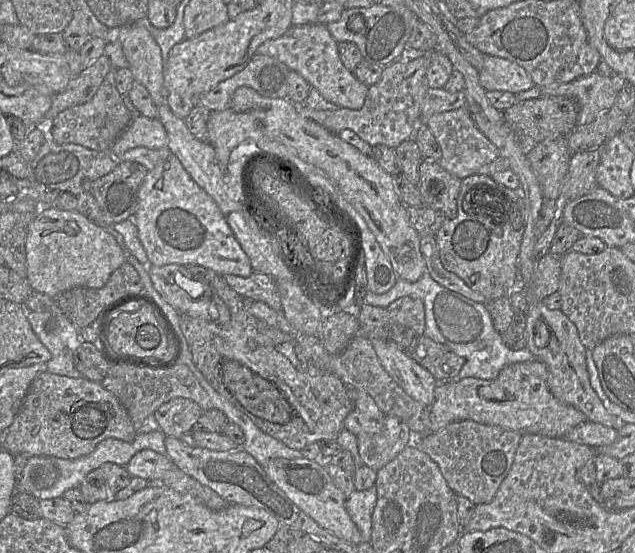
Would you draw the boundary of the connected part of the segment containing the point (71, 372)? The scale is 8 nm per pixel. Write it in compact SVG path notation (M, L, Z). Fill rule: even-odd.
M27 310L27 319L43 345L50 351L47 372L71 378L84 378L75 368L73 355L82 340L79 329L62 311Z

